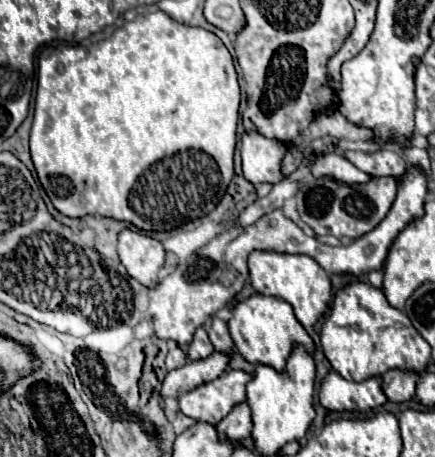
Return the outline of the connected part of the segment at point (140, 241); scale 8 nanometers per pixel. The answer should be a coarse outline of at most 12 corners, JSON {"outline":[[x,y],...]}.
{"outline":[[124,229],[118,255],[126,273],[146,287],[158,285],[162,243]]}

